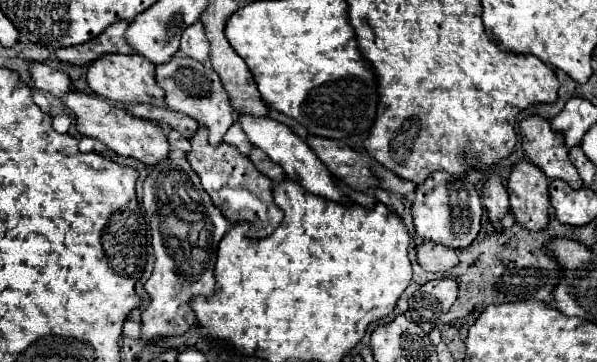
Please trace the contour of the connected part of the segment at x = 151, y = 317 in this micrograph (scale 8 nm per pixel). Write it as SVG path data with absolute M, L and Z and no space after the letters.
M169 157L161 165L151 167L143 183L143 209L151 223L155 255L153 275L145 283L151 303L143 311L141 321L141 337L147 341L185 333L197 323L191 301L197 295L213 295L215 291L217 245L227 233L229 223L221 209L215 207L211 197L201 189L201 183L193 183L197 179L189 173L185 157Z

